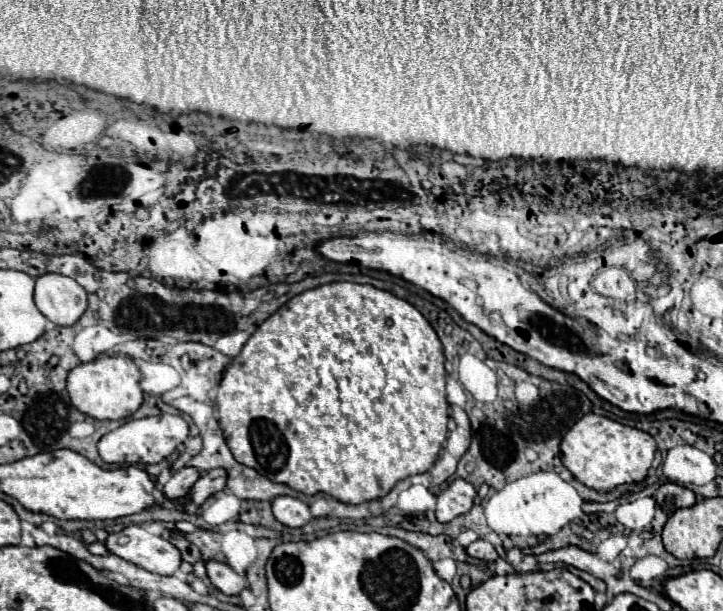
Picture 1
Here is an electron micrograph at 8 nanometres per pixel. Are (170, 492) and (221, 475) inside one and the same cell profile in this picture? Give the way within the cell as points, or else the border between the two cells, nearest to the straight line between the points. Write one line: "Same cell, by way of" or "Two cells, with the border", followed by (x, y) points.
Two cells, with the border (188, 495), (188, 493), (191, 491), (191, 488), (195, 485), (195, 482), (197, 482), (197, 480), (199, 480), (199, 478), (201, 477), (202, 472)

